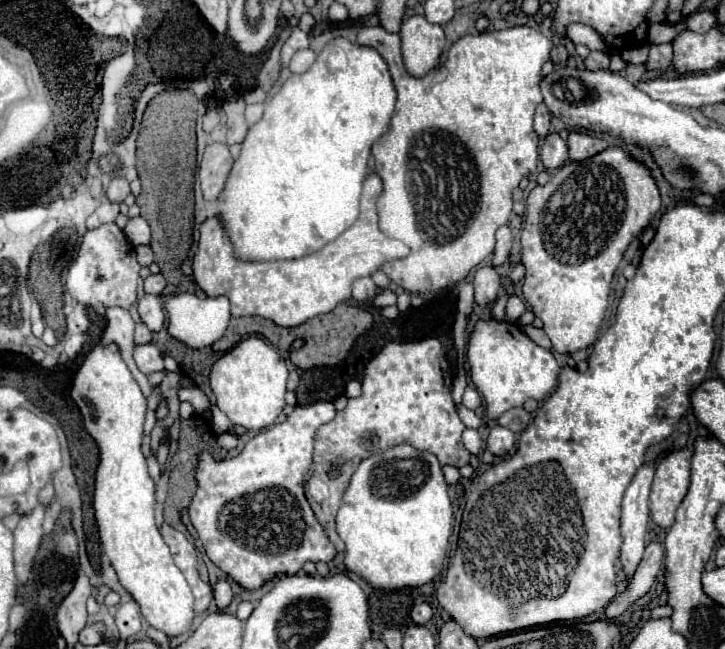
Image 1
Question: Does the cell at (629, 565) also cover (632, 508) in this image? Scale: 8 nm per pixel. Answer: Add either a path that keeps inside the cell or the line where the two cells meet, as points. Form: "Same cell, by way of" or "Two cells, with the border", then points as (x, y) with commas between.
Same cell, by way of (637, 531)

